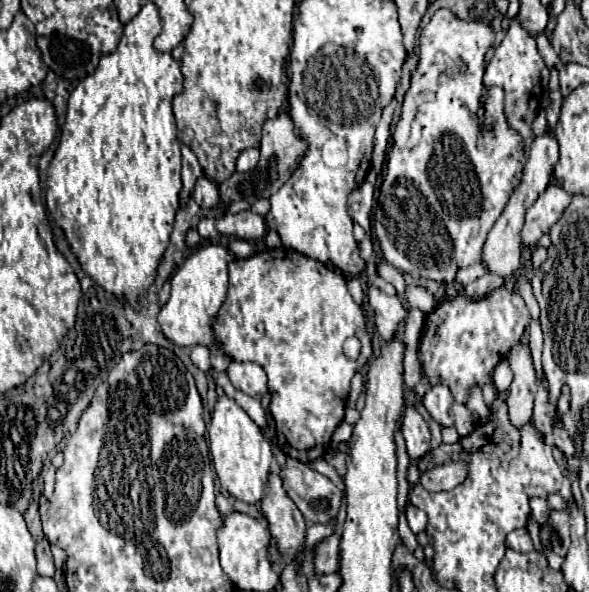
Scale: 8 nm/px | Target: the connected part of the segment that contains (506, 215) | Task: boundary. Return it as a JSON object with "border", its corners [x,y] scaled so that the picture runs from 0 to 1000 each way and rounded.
{"border":[[[927,221],[920,231],[907,235],[903,252],[900,252],[900,265],[896,265],[893,282],[886,289],[883,313],[873,319],[859,353],[852,356],[849,370],[842,373],[842,380],[835,383],[835,390],[829,397],[829,407],[822,414],[822,434],[818,434],[818,441],[829,451],[829,458],[862,471],[883,451],[883,424],[886,424],[883,387],[890,383],[890,363],[910,343],[910,333],[917,333],[917,326],[924,326],[924,319],[934,313],[934,299],[937,299],[937,285],[941,285],[944,272],[947,272],[947,242],[944,242],[941,228],[934,228]]]}

